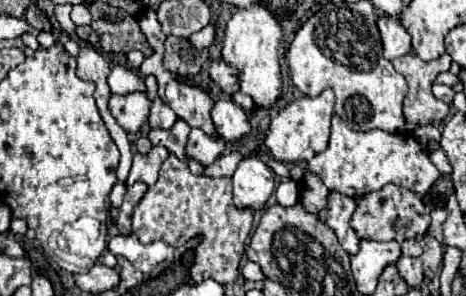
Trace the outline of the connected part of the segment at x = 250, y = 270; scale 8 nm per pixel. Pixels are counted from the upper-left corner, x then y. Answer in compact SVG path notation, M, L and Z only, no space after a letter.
M246 262L244 264L244 268L242 268L242 276L246 278L246 280L264 280L264 274L262 274L262 268L258 268L258 264L254 264L254 262Z

